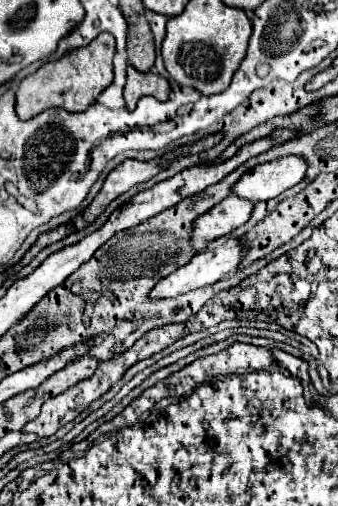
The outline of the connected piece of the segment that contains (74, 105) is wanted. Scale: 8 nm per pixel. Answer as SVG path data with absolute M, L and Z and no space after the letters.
M108 32L98 34L88 46L68 50L62 58L42 64L34 74L26 76L16 92L16 114L22 120L30 120L48 108L64 108L68 112L82 112L92 102L96 102L98 94L110 86L112 74L112 56L114 56L114 38Z

